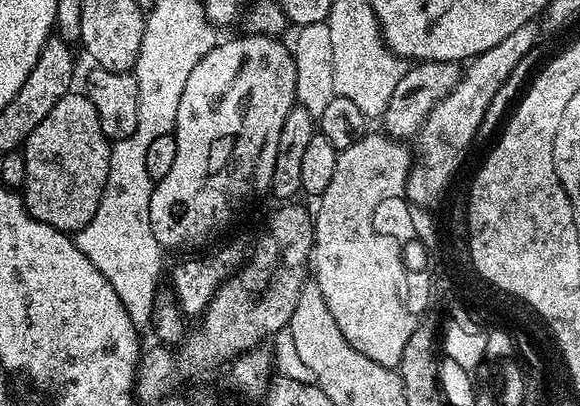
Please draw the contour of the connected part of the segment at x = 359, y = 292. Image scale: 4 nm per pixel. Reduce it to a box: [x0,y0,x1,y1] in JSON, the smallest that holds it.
[312,133,412,368]

